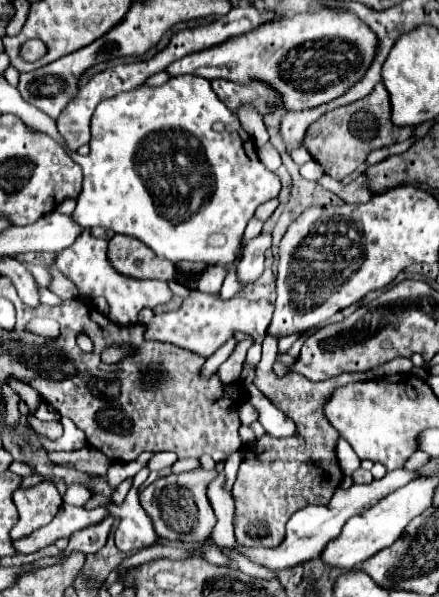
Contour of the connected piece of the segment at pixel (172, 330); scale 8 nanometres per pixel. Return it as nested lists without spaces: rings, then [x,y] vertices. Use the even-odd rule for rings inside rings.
[[[192,289],[190,295],[184,299],[184,303],[176,311],[154,315],[152,321],[144,323],[144,329],[146,329],[144,339],[166,341],[182,349],[194,351],[202,357],[210,357],[234,333],[246,333],[254,337],[255,343],[248,350],[245,362],[256,367],[261,360],[264,333],[270,325],[272,311],[274,311],[274,305],[266,299],[248,301],[244,297],[234,297],[234,299],[222,301],[220,295],[208,295],[208,293],[200,293],[198,289]]]

